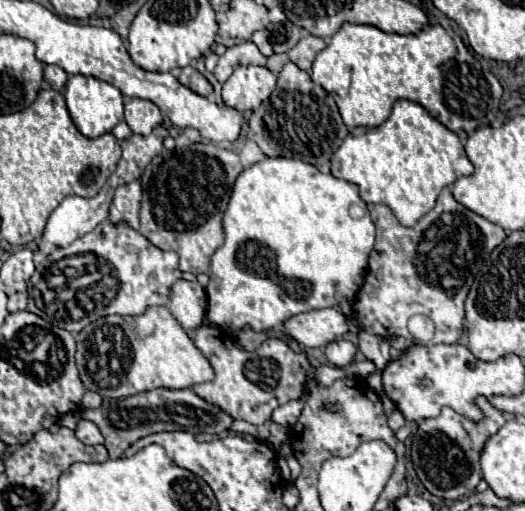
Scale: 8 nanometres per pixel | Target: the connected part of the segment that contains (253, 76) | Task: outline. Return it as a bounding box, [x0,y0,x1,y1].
[223,66,277,112]

